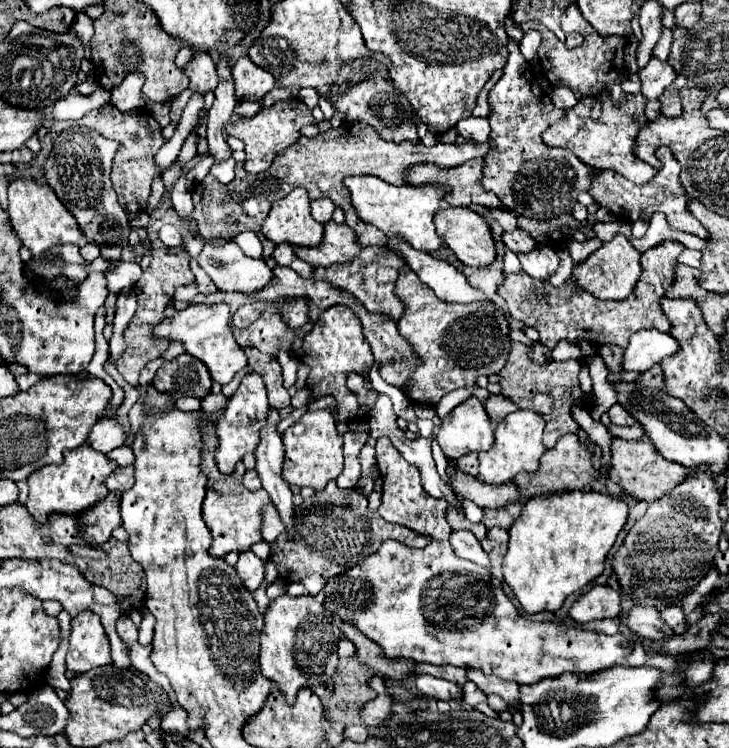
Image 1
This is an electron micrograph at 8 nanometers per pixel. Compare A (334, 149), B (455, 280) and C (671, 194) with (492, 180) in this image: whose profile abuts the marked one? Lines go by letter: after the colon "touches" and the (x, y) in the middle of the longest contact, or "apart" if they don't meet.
A: touches (493, 147)
B: apart
C: touches (592, 180)

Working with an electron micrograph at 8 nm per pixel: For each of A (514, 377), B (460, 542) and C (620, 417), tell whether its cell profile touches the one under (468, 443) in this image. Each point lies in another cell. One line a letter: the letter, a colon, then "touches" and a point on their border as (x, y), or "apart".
A: apart
B: apart
C: apart

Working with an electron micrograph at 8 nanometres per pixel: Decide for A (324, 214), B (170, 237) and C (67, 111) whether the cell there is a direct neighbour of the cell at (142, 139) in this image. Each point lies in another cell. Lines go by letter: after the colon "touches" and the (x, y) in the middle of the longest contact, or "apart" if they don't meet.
A: apart
B: apart
C: touches (101, 105)

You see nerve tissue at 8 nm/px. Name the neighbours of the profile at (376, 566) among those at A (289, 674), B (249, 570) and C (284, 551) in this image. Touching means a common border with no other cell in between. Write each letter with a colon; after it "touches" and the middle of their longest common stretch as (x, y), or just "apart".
A: touches (329, 612)
B: apart
C: touches (376, 552)

